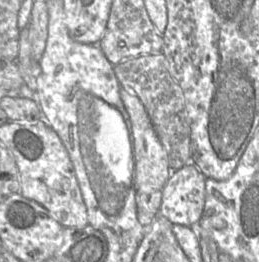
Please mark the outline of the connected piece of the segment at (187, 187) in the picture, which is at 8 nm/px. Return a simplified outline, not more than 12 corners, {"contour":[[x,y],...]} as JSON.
{"contour":[[194,164],[172,171],[159,215],[198,224],[206,179]]}

